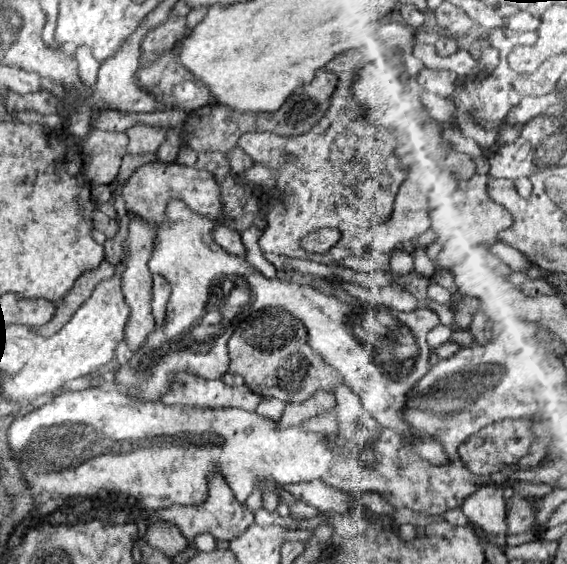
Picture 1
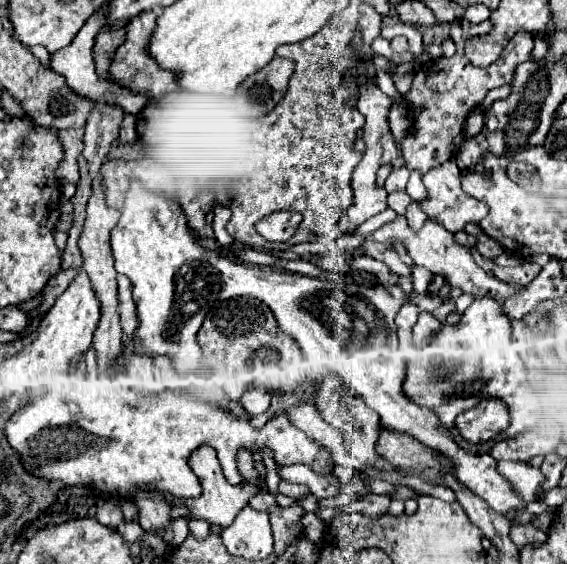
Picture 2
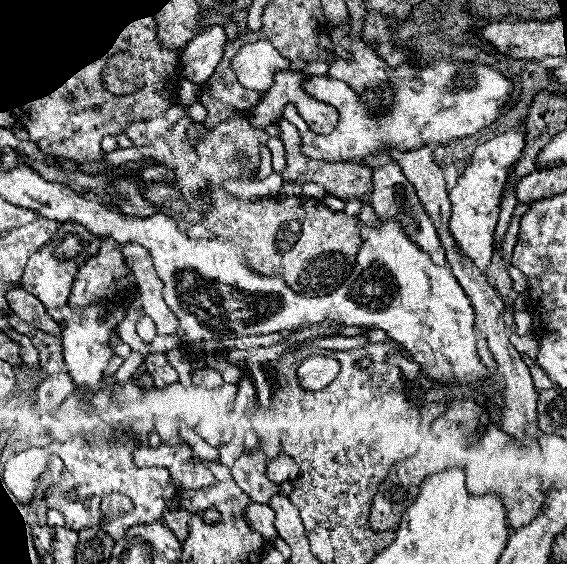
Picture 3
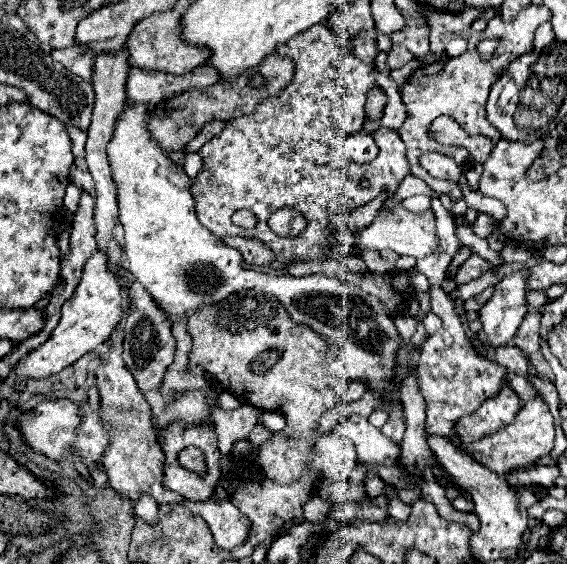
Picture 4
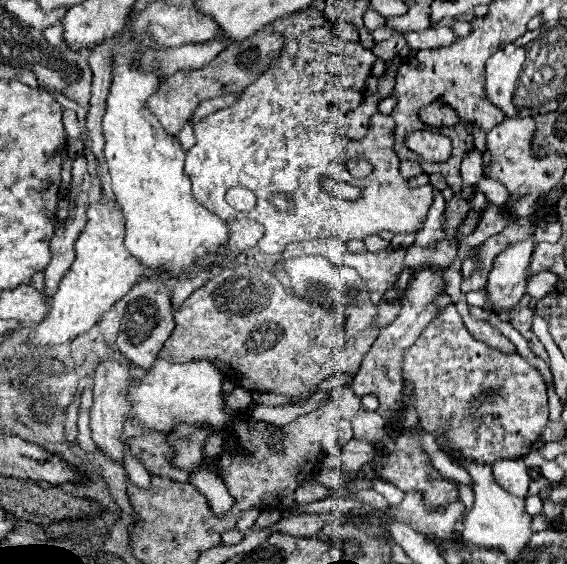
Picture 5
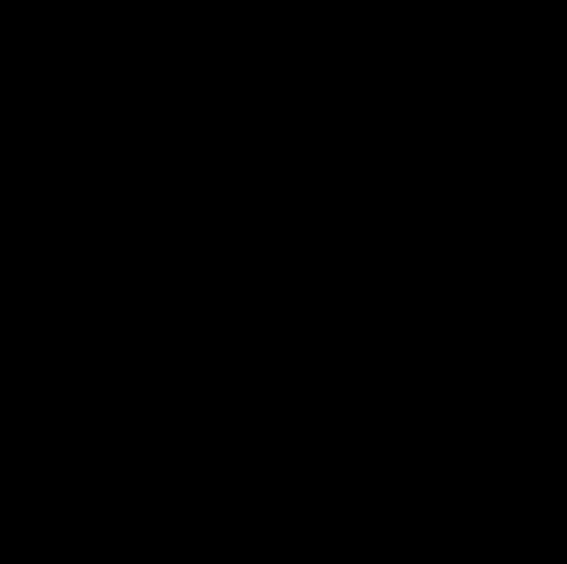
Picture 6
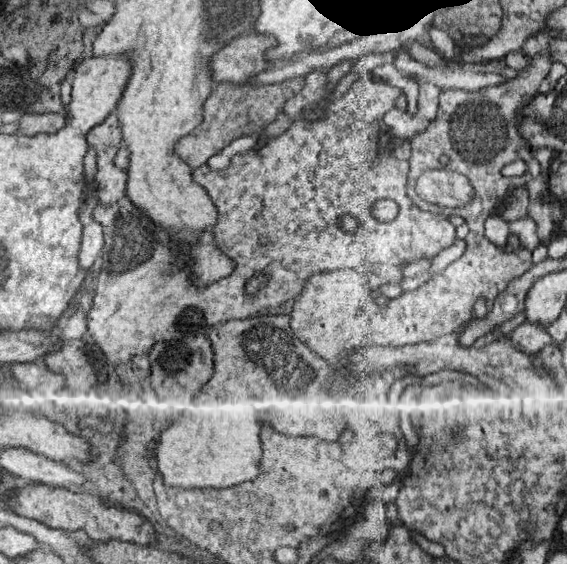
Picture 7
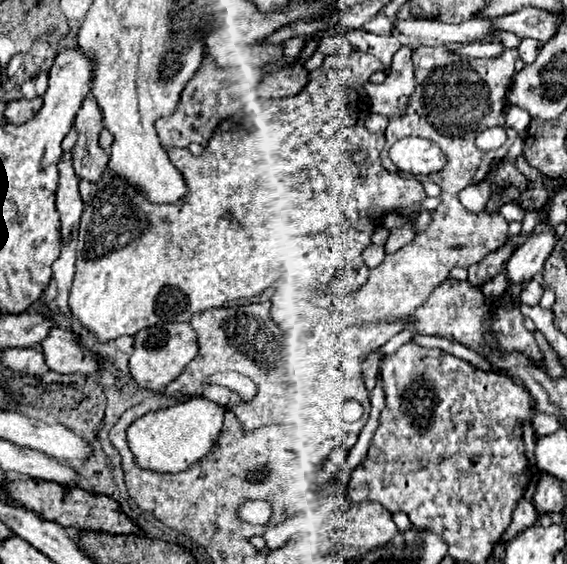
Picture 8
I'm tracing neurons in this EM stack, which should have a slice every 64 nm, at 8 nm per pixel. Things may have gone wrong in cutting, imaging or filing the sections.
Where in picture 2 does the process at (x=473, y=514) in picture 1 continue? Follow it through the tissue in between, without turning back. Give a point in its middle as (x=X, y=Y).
(x=152, y=243)

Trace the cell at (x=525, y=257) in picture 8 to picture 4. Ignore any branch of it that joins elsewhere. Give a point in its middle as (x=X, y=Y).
(x=501, y=318)

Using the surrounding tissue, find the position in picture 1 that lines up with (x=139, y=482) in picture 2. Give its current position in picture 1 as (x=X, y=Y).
(x=147, y=489)

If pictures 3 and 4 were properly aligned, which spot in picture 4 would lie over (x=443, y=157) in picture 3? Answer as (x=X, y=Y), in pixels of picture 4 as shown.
(x=93, y=381)

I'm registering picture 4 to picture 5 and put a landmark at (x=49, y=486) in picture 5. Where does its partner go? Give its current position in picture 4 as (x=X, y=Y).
(x=55, y=508)

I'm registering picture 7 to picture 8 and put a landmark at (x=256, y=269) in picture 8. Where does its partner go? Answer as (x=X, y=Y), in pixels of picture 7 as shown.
(x=276, y=285)

